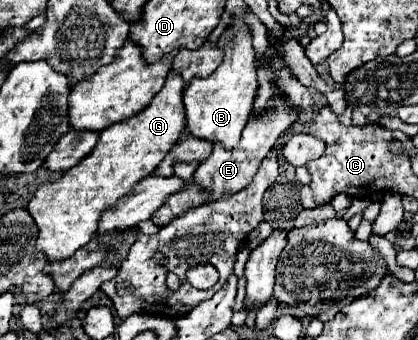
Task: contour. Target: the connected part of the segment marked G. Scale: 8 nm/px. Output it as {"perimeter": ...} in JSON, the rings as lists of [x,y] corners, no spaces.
{"perimeter":[[[170,73],[162,91],[148,107],[126,121],[104,129],[90,155],[62,173],[58,181],[44,183],[36,189],[28,203],[28,213],[38,225],[36,249],[44,253],[50,263],[70,259],[80,247],[84,247],[96,235],[102,213],[116,207],[116,203],[126,197],[138,181],[148,177],[148,173],[154,173],[184,131],[182,91],[182,77],[178,73]]]}

